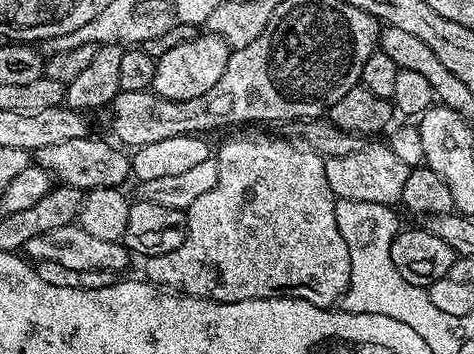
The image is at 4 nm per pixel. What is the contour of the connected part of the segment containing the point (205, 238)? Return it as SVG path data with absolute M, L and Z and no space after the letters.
M234 132L231 138L223 140L219 146L216 146L216 157L218 159L218 175L216 176L216 186L211 188L209 192L204 192L204 196L198 197L194 203L185 210L186 216L186 235L181 244L174 250L169 250L163 254L155 254L147 257L146 262L146 274L144 274L145 281L153 282L155 286L159 288L165 288L171 292L181 292L190 295L191 298L211 298L214 302L239 302L240 300L248 300L249 298L302 298L306 302L311 302L317 306L325 306L327 308L333 307L335 303L341 299L343 292L346 291L348 284L350 283L350 257L348 256L348 244L344 240L344 236L340 236L340 228L336 224L336 216L334 215L335 197L332 192L332 188L328 184L328 178L326 176L326 163L322 155L318 154L315 150L308 150L301 145L293 146L290 142L285 142L282 138L269 138L266 134L238 134L242 132Z

